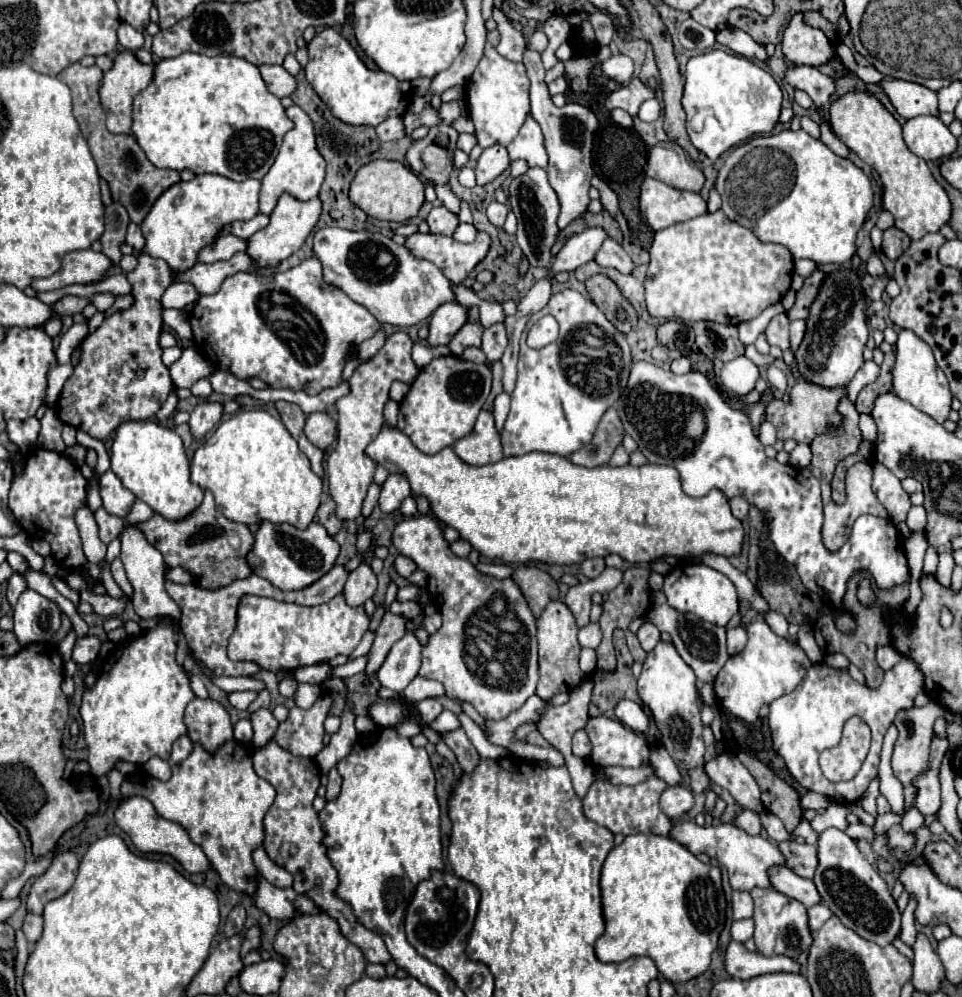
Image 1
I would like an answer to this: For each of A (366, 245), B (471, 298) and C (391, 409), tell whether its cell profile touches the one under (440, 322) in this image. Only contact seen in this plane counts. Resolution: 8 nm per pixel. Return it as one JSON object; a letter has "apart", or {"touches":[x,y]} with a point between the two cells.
{"A":{"touches":[439,306]},"B":{"touches":[462,304]},"C":"apart"}

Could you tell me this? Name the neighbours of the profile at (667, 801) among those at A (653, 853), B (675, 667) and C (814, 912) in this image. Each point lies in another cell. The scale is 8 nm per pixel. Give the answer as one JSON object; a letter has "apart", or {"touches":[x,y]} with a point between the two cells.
{"A":"apart","B":{"touches":[688,787]},"C":"apart"}

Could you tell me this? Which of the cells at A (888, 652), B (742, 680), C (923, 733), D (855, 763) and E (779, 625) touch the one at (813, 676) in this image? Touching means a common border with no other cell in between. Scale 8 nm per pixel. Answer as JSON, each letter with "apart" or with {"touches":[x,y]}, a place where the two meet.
{"A":{"touches":[895,665]},"B":{"touches":[794,688]},"C":{"touches":[901,710]},"D":{"touches":[837,744]},"E":"apart"}

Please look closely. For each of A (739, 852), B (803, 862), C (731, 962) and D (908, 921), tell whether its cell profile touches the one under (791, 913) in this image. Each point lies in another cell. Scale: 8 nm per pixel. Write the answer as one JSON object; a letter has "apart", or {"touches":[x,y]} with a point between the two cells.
{"A":{"touches":[760,887]},"B":"apart","C":{"touches":[775,954]},"D":"apart"}

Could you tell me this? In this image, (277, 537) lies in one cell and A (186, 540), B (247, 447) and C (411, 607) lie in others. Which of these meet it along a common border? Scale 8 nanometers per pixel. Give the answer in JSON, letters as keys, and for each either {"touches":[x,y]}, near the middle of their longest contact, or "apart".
{"A":{"touches":[247,555]},"B":{"touches":[288,523]},"C":"apart"}

